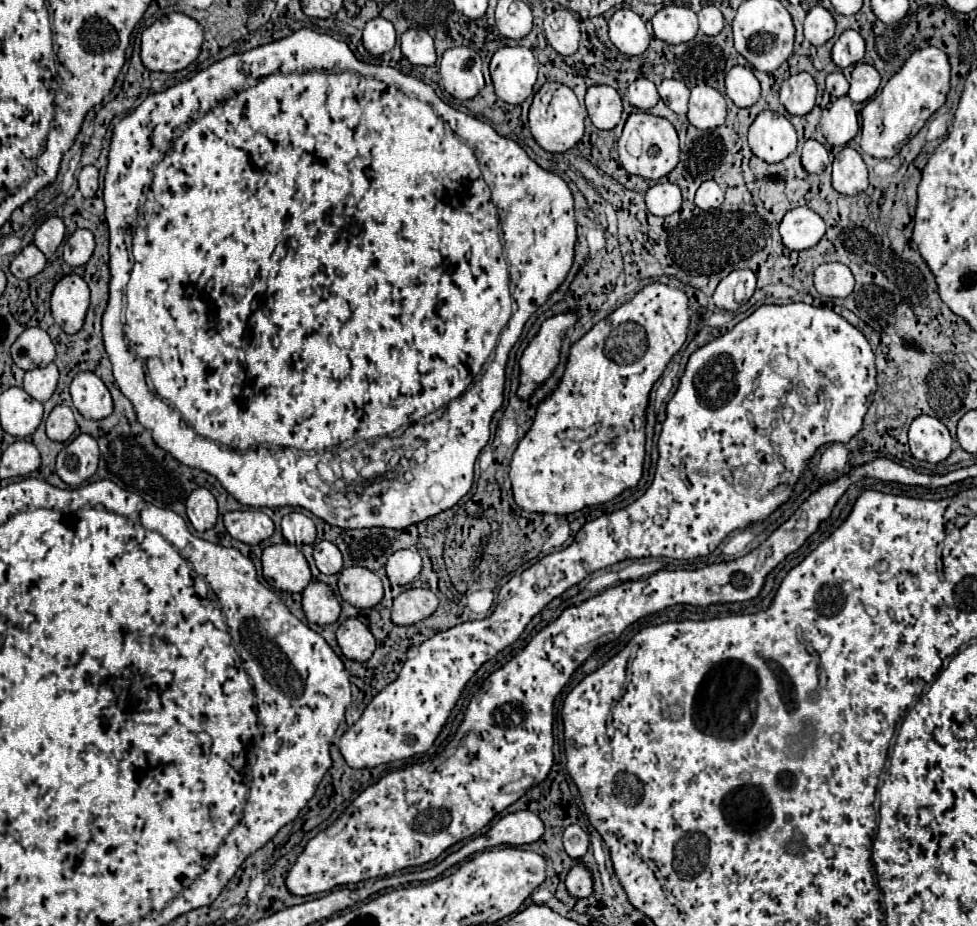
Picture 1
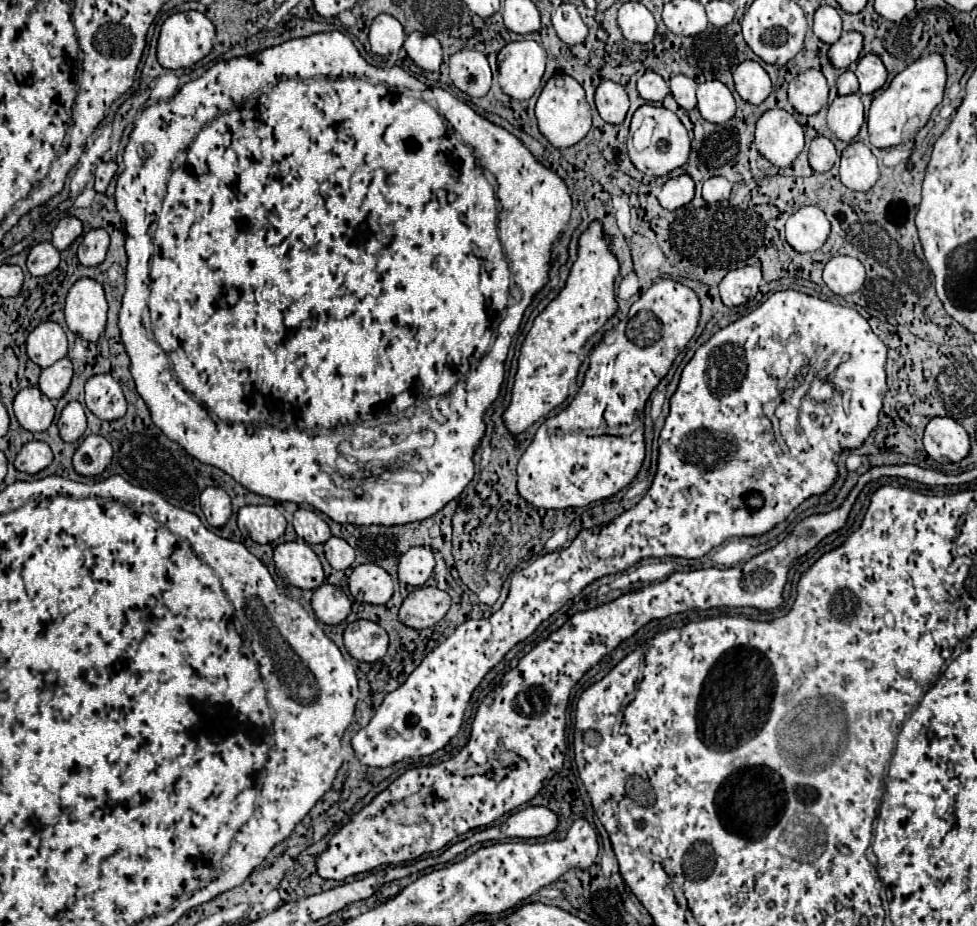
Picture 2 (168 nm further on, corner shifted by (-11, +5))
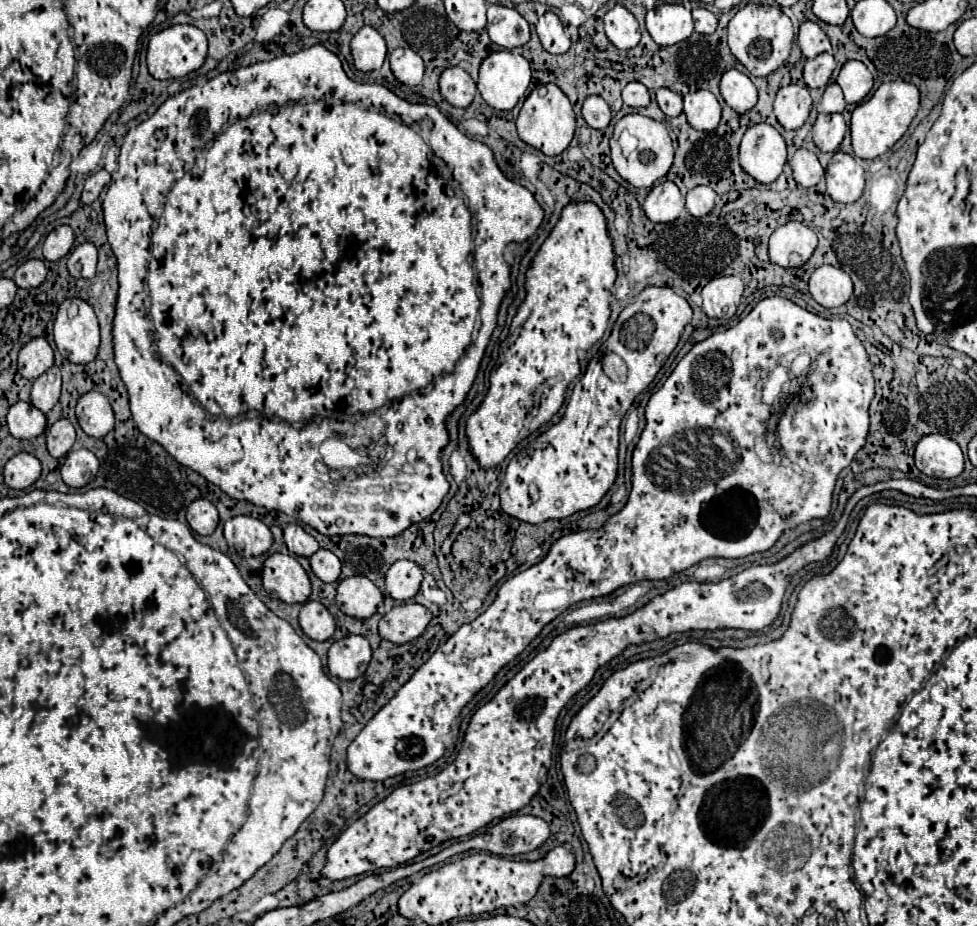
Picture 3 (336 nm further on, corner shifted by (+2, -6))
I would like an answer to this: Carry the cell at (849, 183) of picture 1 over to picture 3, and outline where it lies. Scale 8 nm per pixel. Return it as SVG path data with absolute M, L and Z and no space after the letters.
M836 151L826 167L828 195L838 203L854 203L864 191L864 169L848 153Z

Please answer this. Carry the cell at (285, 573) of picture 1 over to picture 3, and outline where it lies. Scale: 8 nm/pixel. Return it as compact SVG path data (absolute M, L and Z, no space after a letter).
M270 555L262 567L262 581L266 593L284 603L306 603L310 597L310 579L292 555Z

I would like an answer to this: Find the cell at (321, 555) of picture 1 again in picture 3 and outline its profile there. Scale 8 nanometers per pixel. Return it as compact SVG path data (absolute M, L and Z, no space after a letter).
M318 549L310 557L310 565L316 577L322 579L324 583L334 583L340 577L340 559L328 549Z

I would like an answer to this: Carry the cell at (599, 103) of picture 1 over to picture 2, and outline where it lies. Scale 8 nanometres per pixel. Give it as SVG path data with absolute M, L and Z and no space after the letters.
M605 80L595 90L595 106L605 122L621 124L629 110L629 98L621 84Z

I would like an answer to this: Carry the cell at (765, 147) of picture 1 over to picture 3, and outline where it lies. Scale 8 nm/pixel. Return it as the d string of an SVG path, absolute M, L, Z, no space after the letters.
M768 123L750 127L740 143L740 165L760 183L772 183L786 165L786 141Z

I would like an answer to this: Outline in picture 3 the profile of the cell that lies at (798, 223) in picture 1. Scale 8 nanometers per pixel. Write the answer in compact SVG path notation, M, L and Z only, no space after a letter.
M788 221L770 235L770 261L780 267L802 267L816 249L816 233L798 221Z

